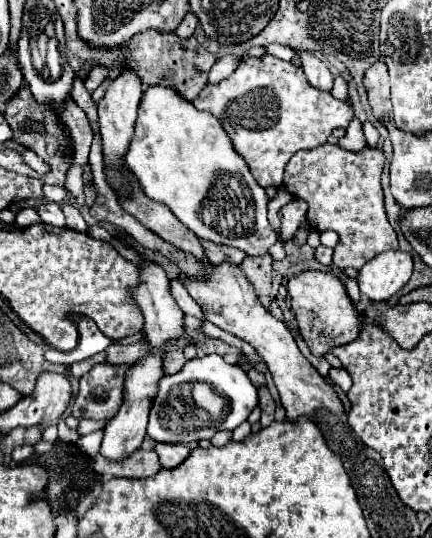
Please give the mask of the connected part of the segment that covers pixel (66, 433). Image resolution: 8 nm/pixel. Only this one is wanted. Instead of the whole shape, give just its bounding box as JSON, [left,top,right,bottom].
[57,419,79,443]

